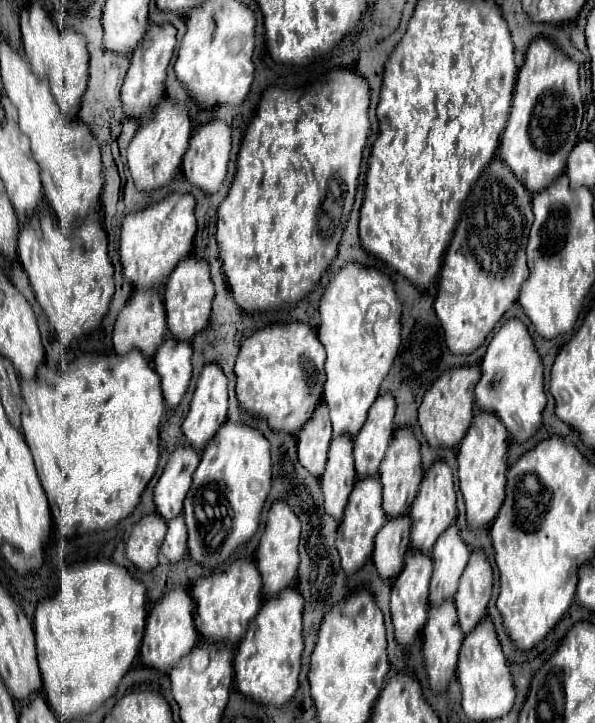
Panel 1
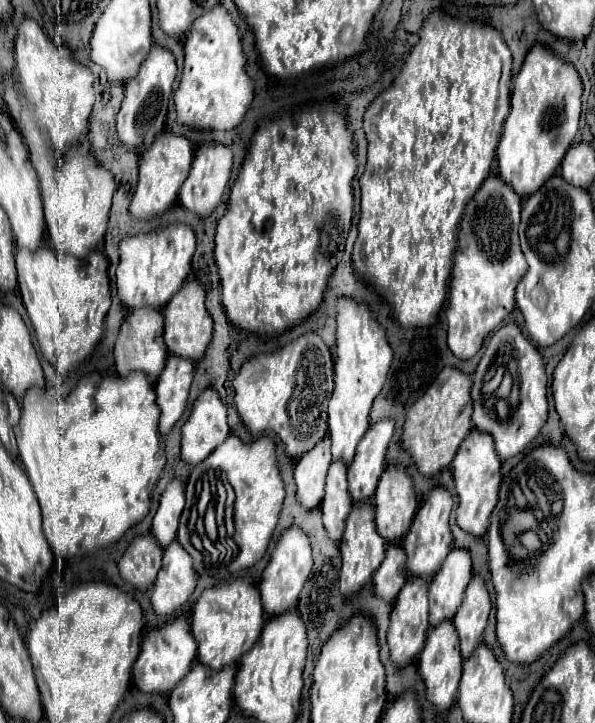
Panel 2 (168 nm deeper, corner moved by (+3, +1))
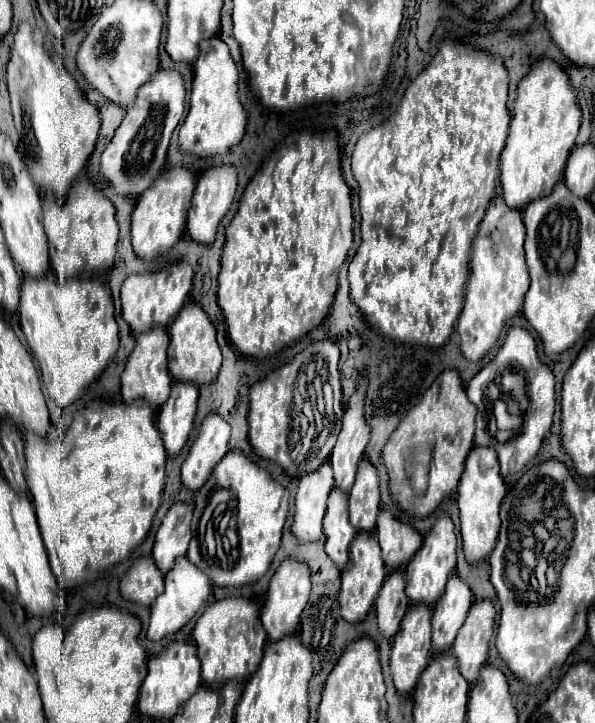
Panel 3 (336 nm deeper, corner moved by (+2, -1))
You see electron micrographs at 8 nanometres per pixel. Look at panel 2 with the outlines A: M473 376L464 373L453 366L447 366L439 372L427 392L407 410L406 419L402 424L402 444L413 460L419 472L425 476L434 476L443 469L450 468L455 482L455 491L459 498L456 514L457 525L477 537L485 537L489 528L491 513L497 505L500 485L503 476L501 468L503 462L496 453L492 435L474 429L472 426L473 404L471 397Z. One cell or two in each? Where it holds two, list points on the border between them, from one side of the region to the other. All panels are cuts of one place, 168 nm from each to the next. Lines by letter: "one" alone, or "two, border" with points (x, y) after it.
A: two, border (473, 427), (465, 435), (449, 467)

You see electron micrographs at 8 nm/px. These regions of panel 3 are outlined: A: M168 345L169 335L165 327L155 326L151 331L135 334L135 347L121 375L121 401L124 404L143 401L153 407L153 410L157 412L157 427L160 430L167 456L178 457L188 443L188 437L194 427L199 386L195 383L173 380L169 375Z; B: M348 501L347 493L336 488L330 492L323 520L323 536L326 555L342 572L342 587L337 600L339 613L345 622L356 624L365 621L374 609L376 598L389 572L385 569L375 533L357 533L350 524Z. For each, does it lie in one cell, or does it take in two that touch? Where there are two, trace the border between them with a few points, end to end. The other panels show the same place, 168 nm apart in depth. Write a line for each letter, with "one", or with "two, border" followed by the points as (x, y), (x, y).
A: two, border (173, 380), (166, 400), (156, 411)
B: two, border (357, 533), (349, 544), (347, 562), (340, 569)

